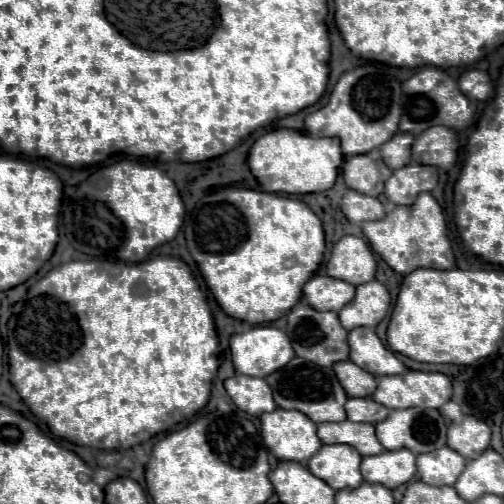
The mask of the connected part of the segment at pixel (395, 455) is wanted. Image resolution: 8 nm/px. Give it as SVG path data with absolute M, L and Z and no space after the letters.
M406 448L364 456L360 472L366 482L382 484L392 490L406 484L416 474L416 456Z

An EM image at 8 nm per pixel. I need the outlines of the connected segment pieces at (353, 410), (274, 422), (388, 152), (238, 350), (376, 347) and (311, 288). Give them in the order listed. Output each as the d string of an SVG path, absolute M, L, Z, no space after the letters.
M350 398L344 404L344 408L348 414L348 420L352 420L352 422L378 424L380 420L386 420L386 416L388 416L388 408L374 402L372 398Z
M276 408L260 416L262 440L278 460L308 462L322 446L316 424L302 412Z
M396 132L392 136L392 140L388 140L386 144L380 146L382 158L388 164L390 170L402 168L406 164L410 164L410 154L412 154L412 142L414 136L408 132Z
M254 326L230 338L232 360L238 374L266 378L292 360L288 336L272 326Z
M354 328L348 334L350 360L374 376L404 374L408 368L382 344L374 328Z
M316 274L304 286L304 298L308 304L312 304L312 308L320 312L338 312L344 304L348 304L354 298L354 286L344 280Z

